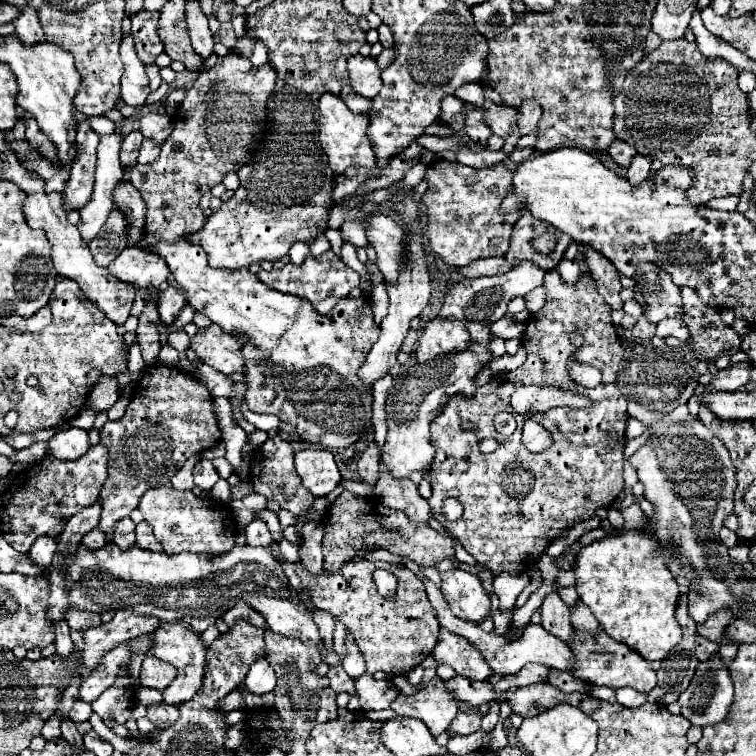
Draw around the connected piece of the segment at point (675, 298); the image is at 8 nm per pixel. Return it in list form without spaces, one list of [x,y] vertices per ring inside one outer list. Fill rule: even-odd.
[[[640,261],[636,265],[636,273],[634,273],[634,283],[640,289],[644,303],[648,305],[646,309],[646,319],[650,323],[660,323],[662,319],[682,319],[684,317],[684,309],[682,309],[682,301],[680,301],[680,287],[672,283],[672,277],[668,277],[668,273],[664,273],[664,269],[660,269],[658,265],[652,265],[650,261]]]

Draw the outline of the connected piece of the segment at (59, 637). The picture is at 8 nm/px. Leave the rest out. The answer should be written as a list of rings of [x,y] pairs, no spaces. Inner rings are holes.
[[[66,621],[56,623],[54,631],[56,631],[56,641],[54,641],[54,645],[56,645],[56,655],[66,661],[66,659],[72,655],[72,651],[74,651],[74,644],[70,637],[68,623],[66,623]]]

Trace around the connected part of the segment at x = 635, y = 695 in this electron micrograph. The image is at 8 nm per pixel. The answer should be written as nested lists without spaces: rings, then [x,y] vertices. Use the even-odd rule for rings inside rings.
[[[618,689],[616,699],[618,699],[618,703],[622,703],[626,707],[638,707],[646,701],[646,695],[642,695],[640,691],[634,691],[634,689]]]

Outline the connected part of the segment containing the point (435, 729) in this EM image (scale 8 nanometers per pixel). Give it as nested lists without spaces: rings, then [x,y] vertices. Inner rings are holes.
[[[434,677],[422,691],[414,695],[399,693],[391,705],[397,714],[401,716],[420,719],[434,737],[438,737],[450,721],[458,713],[458,703],[450,691],[444,689],[444,683],[440,677]]]

